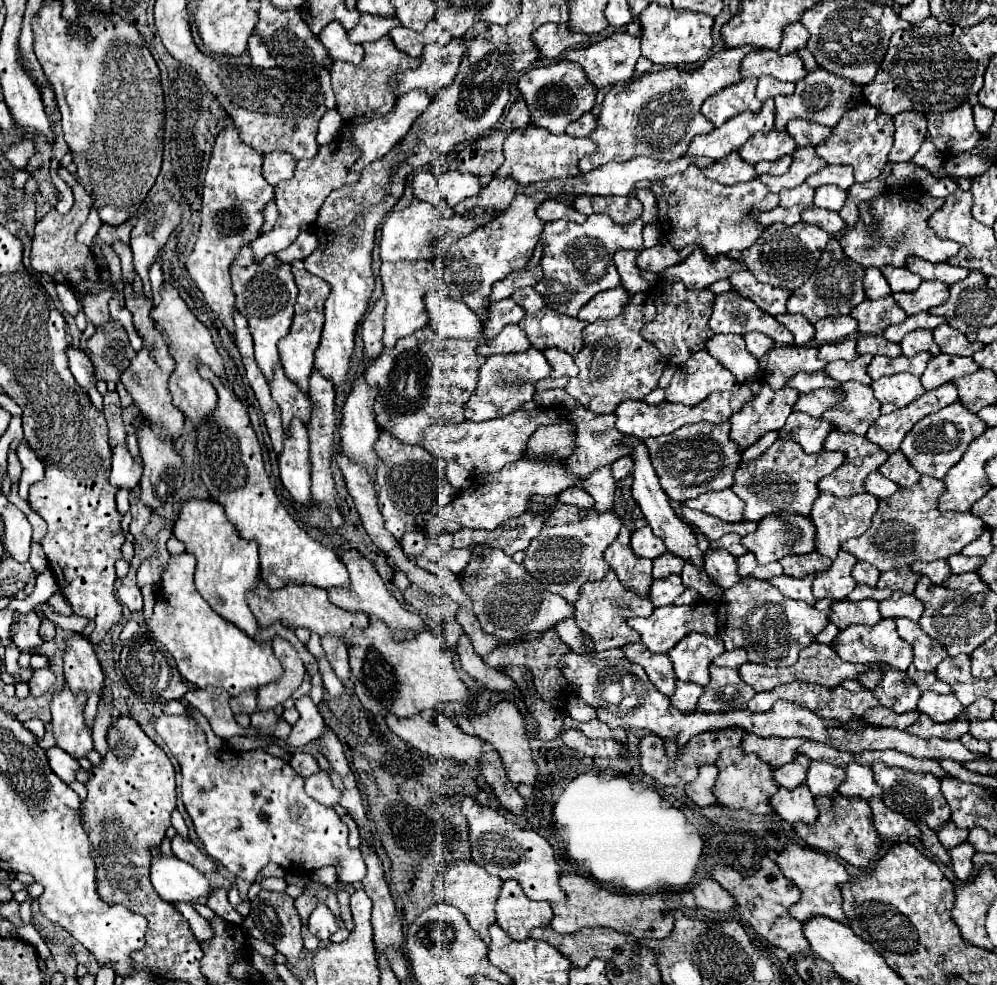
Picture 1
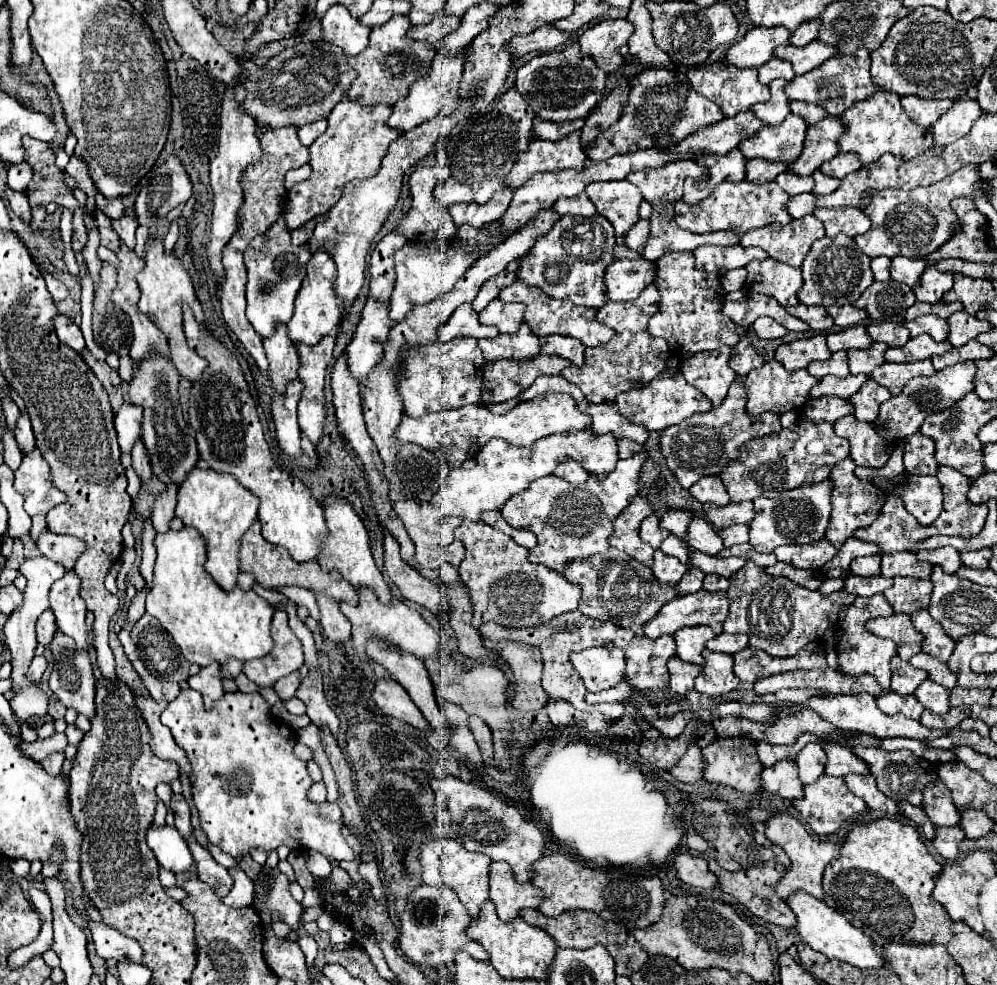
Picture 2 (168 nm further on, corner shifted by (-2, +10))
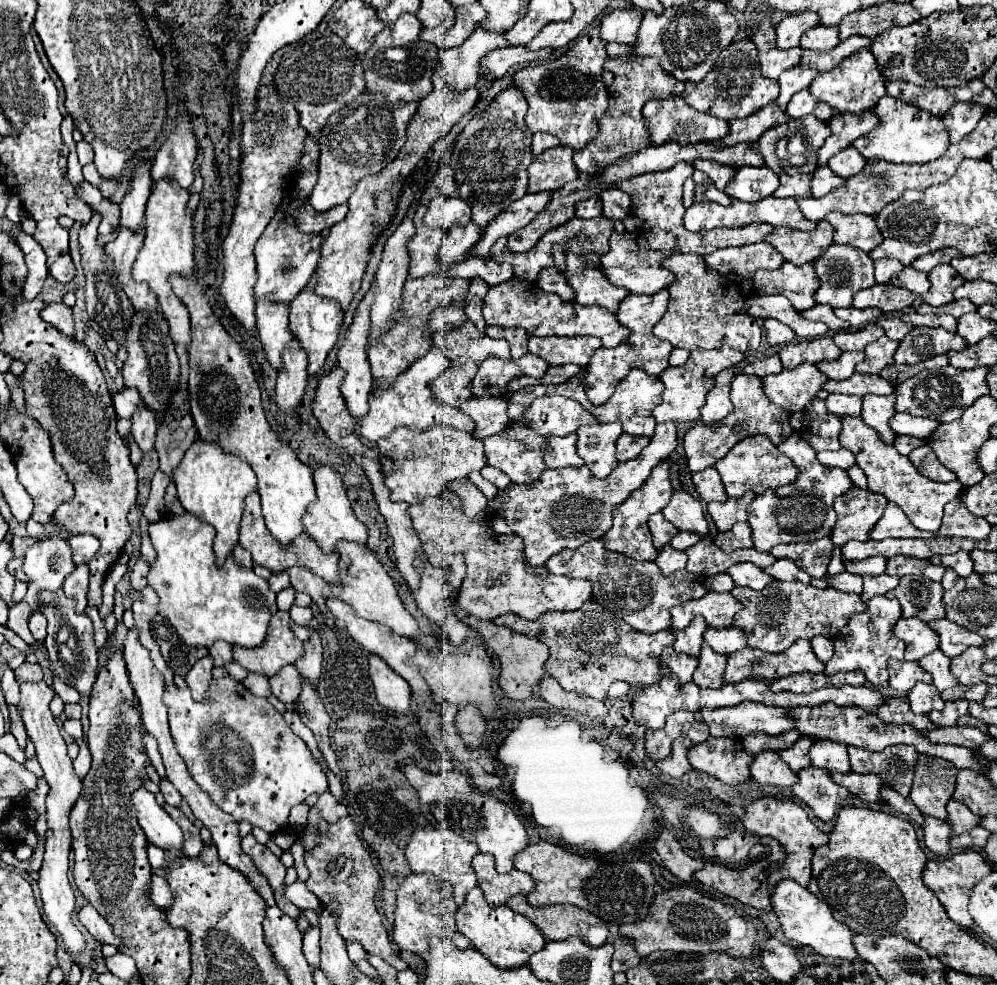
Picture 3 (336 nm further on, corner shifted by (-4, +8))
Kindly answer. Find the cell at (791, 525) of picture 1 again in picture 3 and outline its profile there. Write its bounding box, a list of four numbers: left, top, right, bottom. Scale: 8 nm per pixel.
[748,431,852,551]

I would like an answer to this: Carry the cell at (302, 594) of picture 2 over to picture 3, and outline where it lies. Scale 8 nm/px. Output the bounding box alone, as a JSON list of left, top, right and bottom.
[268,573,290,593]

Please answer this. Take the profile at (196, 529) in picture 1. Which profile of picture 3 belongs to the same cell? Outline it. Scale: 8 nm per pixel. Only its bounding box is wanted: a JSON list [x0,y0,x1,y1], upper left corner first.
[174,441,256,565]

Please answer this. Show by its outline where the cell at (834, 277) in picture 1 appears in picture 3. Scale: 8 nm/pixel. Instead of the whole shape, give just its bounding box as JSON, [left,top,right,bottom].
[814,243,874,307]

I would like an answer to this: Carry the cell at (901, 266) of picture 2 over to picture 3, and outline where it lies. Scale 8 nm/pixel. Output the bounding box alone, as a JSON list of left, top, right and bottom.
[892,267,930,295]

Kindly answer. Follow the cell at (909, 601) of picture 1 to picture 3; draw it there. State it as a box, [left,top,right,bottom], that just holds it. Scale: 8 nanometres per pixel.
[888,575,942,621]

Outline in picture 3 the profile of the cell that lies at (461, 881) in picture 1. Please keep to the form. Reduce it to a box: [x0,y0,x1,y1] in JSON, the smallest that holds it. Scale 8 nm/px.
[406,827,480,907]

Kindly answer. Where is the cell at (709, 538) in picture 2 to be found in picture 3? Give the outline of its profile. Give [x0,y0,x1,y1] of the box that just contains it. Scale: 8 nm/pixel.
[662,491,710,539]

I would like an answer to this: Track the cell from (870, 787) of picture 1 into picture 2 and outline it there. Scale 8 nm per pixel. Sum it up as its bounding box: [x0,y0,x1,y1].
[824,743,868,777]

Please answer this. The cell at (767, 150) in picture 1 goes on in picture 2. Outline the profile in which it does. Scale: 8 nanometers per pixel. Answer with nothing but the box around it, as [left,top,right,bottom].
[738,115,806,165]

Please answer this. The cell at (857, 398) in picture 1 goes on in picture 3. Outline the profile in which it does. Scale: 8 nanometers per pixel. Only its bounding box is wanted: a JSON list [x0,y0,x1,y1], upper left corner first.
[862,395,896,443]

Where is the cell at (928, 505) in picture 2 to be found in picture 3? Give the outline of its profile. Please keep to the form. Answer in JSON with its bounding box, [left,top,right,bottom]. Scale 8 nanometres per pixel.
[840,417,962,533]

